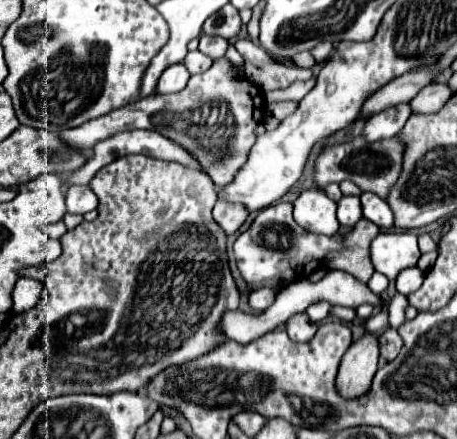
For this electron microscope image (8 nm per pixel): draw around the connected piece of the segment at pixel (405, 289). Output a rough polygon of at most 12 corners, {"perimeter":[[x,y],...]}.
{"perimeter":[[418,267],[404,269],[396,279],[402,295],[416,291],[424,281]]}

